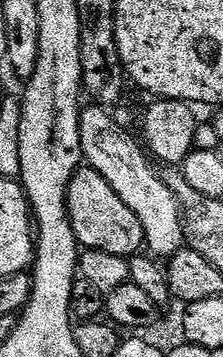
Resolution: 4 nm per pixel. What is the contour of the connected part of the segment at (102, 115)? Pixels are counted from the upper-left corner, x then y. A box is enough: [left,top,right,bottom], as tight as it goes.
[79,104,185,260]

